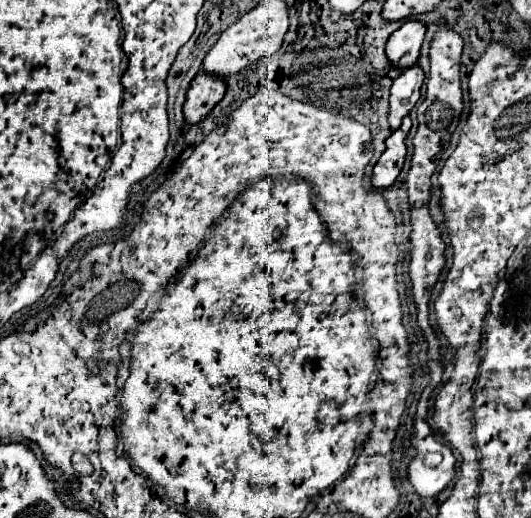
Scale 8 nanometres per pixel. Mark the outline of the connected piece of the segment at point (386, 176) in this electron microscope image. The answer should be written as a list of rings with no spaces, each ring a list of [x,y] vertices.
[[[405,117],[401,127],[397,131],[393,131],[389,137],[387,137],[387,149],[385,153],[379,157],[377,165],[373,167],[373,185],[379,187],[379,189],[387,189],[395,183],[395,179],[399,177],[401,169],[403,169],[403,163],[405,163],[405,137],[411,129],[411,119]]]

